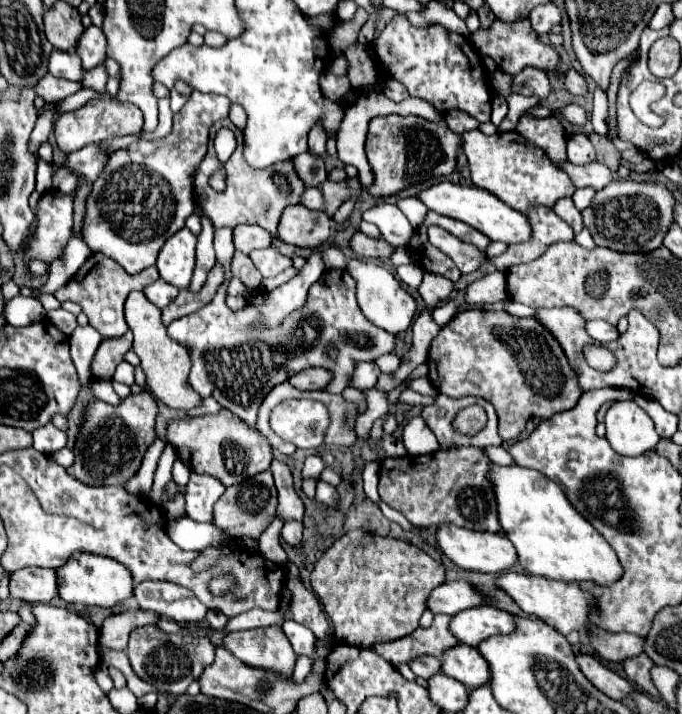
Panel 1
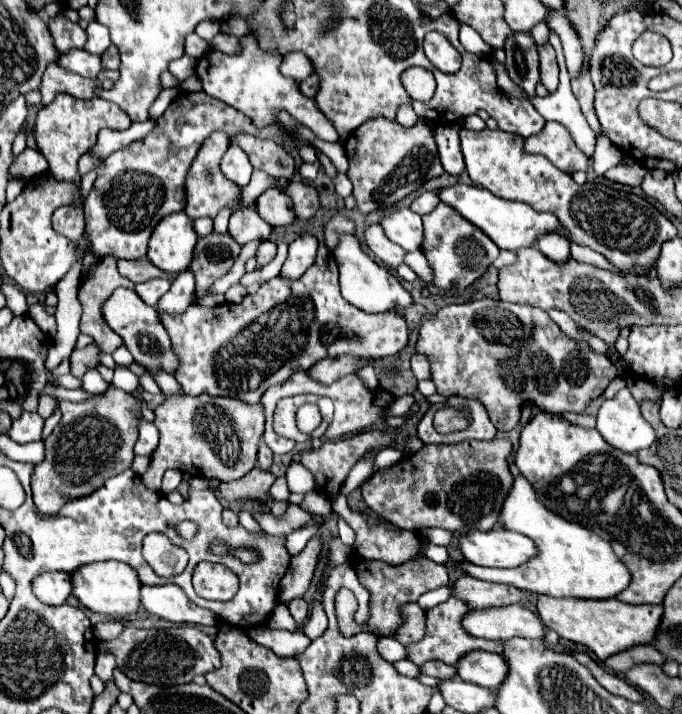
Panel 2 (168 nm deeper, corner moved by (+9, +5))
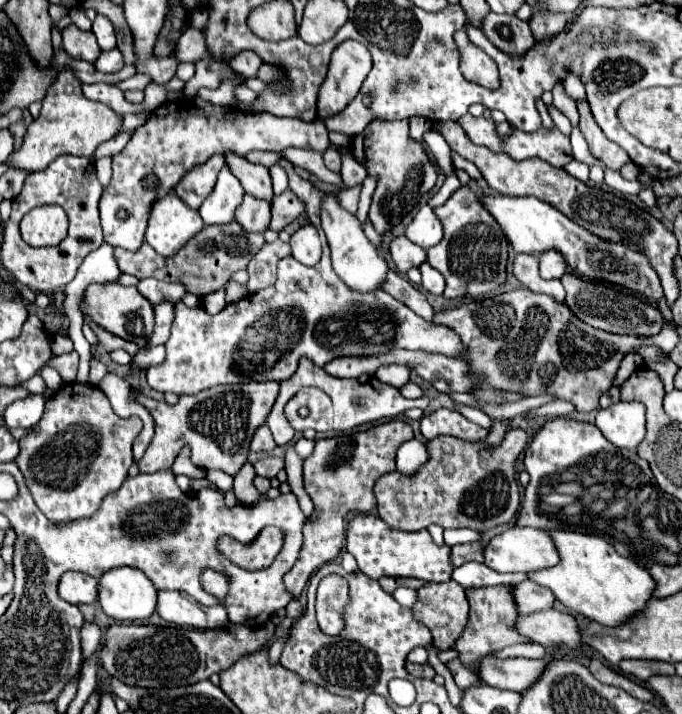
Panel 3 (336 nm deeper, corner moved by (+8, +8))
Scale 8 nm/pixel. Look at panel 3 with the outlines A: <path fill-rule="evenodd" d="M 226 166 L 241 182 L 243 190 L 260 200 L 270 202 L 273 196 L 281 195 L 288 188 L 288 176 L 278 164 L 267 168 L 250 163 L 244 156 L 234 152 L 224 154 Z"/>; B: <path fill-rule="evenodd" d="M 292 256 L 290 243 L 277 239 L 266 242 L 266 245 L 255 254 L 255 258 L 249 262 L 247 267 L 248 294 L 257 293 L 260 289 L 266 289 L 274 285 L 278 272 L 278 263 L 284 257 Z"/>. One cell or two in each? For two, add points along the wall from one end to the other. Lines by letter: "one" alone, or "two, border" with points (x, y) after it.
A: two, border (268, 168), (268, 175), (271, 179), (270, 185), (274, 195)
B: one

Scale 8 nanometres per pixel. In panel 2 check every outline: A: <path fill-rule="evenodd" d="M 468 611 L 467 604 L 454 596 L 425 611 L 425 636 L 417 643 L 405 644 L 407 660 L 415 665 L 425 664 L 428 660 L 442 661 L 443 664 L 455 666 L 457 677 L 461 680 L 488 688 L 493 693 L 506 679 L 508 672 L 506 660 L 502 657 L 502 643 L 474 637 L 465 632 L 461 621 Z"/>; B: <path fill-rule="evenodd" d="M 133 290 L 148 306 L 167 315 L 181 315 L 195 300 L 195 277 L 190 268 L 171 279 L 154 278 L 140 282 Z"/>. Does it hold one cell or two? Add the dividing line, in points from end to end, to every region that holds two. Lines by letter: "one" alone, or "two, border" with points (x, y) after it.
A: two, border (501, 653), (470, 650), (455, 665)
B: two, border (171, 279), (169, 287), (157, 300), (156, 307)

